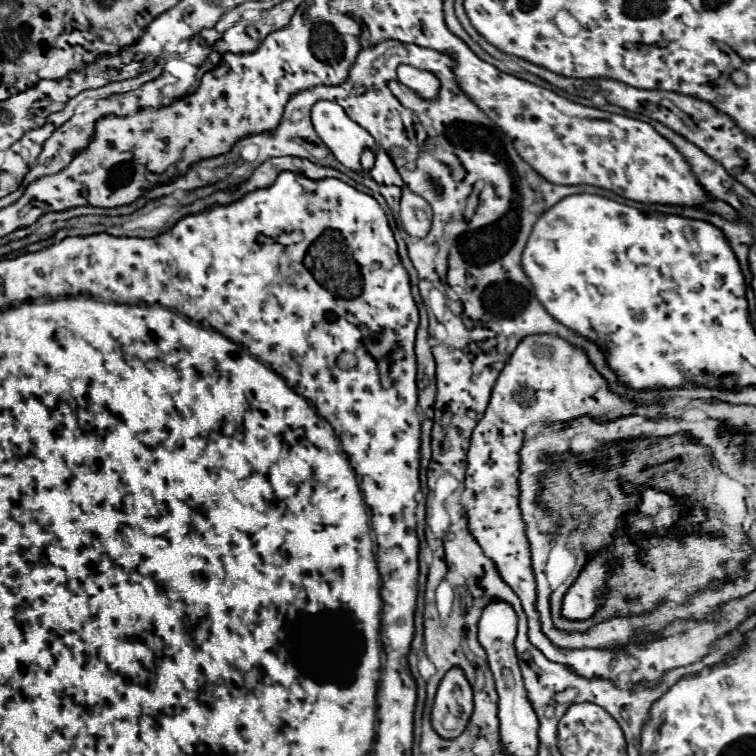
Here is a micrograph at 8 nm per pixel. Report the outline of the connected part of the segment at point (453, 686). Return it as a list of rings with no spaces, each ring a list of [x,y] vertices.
[[[452,668],[440,682],[432,706],[432,728],[444,740],[458,738],[468,720],[472,706],[472,688],[460,668]]]

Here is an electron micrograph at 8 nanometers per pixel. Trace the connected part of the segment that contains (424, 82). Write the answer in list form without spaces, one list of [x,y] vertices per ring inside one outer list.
[[[402,64],[402,66],[398,66],[398,80],[404,86],[408,86],[408,88],[412,88],[416,92],[428,88],[428,102],[436,100],[438,94],[440,94],[440,80],[432,72],[426,74],[426,72],[422,72],[422,70],[414,68],[414,66],[404,66]]]

